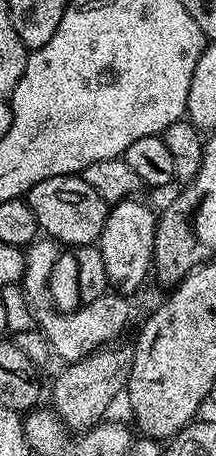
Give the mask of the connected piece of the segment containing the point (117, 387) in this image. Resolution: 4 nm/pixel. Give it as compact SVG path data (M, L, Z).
M104 346L79 360L70 361L64 367L67 369L56 378L55 385L51 388L50 407L63 421L63 425L76 434L94 428L106 417L103 415L106 414L107 407L118 396L120 399L124 395L135 353L130 347L115 347Z

